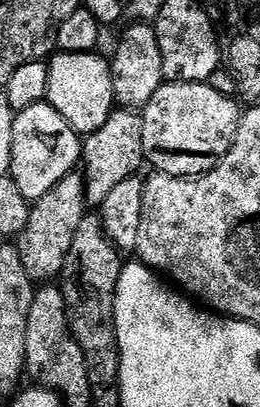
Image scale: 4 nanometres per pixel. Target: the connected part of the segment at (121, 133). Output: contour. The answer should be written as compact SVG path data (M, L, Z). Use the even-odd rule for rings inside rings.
M132 109L113 110L106 125L87 136L82 143L82 174L87 206L92 209L103 207L110 192L121 181L133 178L139 172L136 170L145 163L141 116Z

